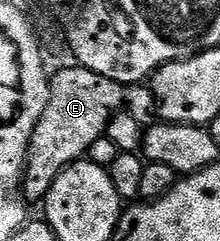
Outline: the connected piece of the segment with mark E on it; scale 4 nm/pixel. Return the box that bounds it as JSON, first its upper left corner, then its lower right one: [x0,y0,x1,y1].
[22,69,125,203]

